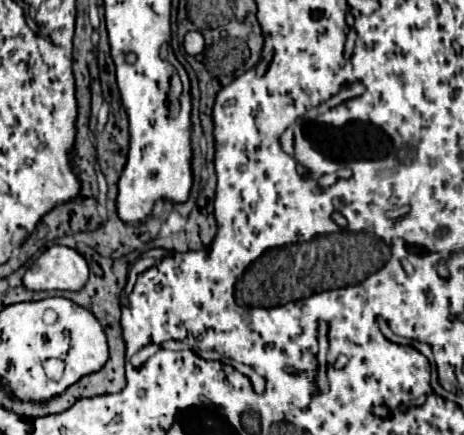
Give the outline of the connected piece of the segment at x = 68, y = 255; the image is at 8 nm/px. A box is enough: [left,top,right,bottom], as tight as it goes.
[23,246,89,290]

